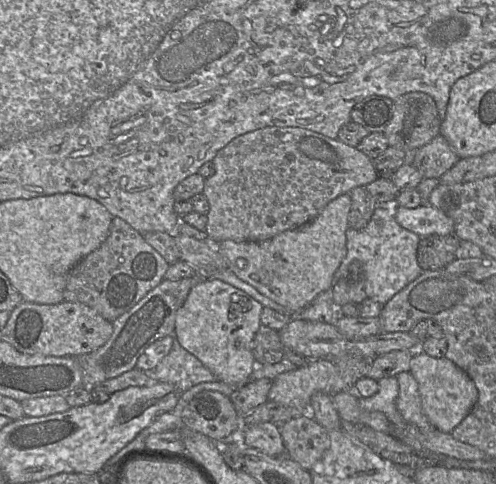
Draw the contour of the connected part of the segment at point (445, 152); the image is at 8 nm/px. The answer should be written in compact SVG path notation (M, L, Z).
M438 135L417 150L412 164L424 178L440 179L459 159L448 141L442 135Z

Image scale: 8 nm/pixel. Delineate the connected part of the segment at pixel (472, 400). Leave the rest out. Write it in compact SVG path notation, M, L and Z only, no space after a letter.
M422 351L414 352L410 372L418 383L421 405L430 424L451 433L470 413L478 399L478 389L469 375L448 358L435 358Z

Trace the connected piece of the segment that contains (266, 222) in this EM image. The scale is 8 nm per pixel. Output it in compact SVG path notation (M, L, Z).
M270 126L242 134L220 149L212 162L215 172L205 178L202 192L209 203L205 232L212 243L270 239L285 230L306 224L333 199L379 178L373 160L357 147L303 127Z

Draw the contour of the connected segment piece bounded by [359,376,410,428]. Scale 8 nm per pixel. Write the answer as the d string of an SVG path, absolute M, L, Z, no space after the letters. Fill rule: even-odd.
M385 377L377 381L377 392L370 397L359 397L360 405L365 410L384 413L395 428L410 424L404 420L397 409L396 402L399 395L397 377Z

